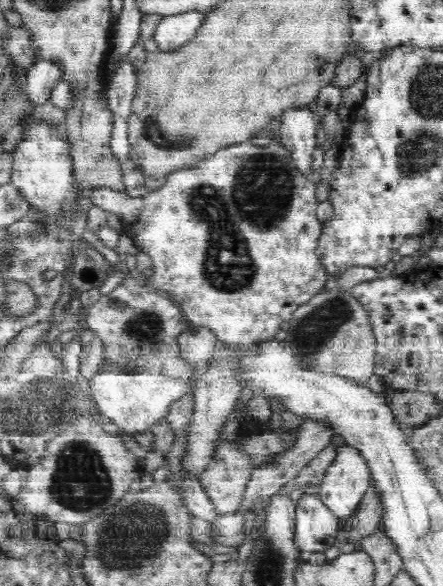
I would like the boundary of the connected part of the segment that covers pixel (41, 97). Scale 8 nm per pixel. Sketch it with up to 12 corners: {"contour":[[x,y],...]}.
{"contour":[[46,60],[29,69],[24,86],[30,104],[48,102],[60,67]]}

